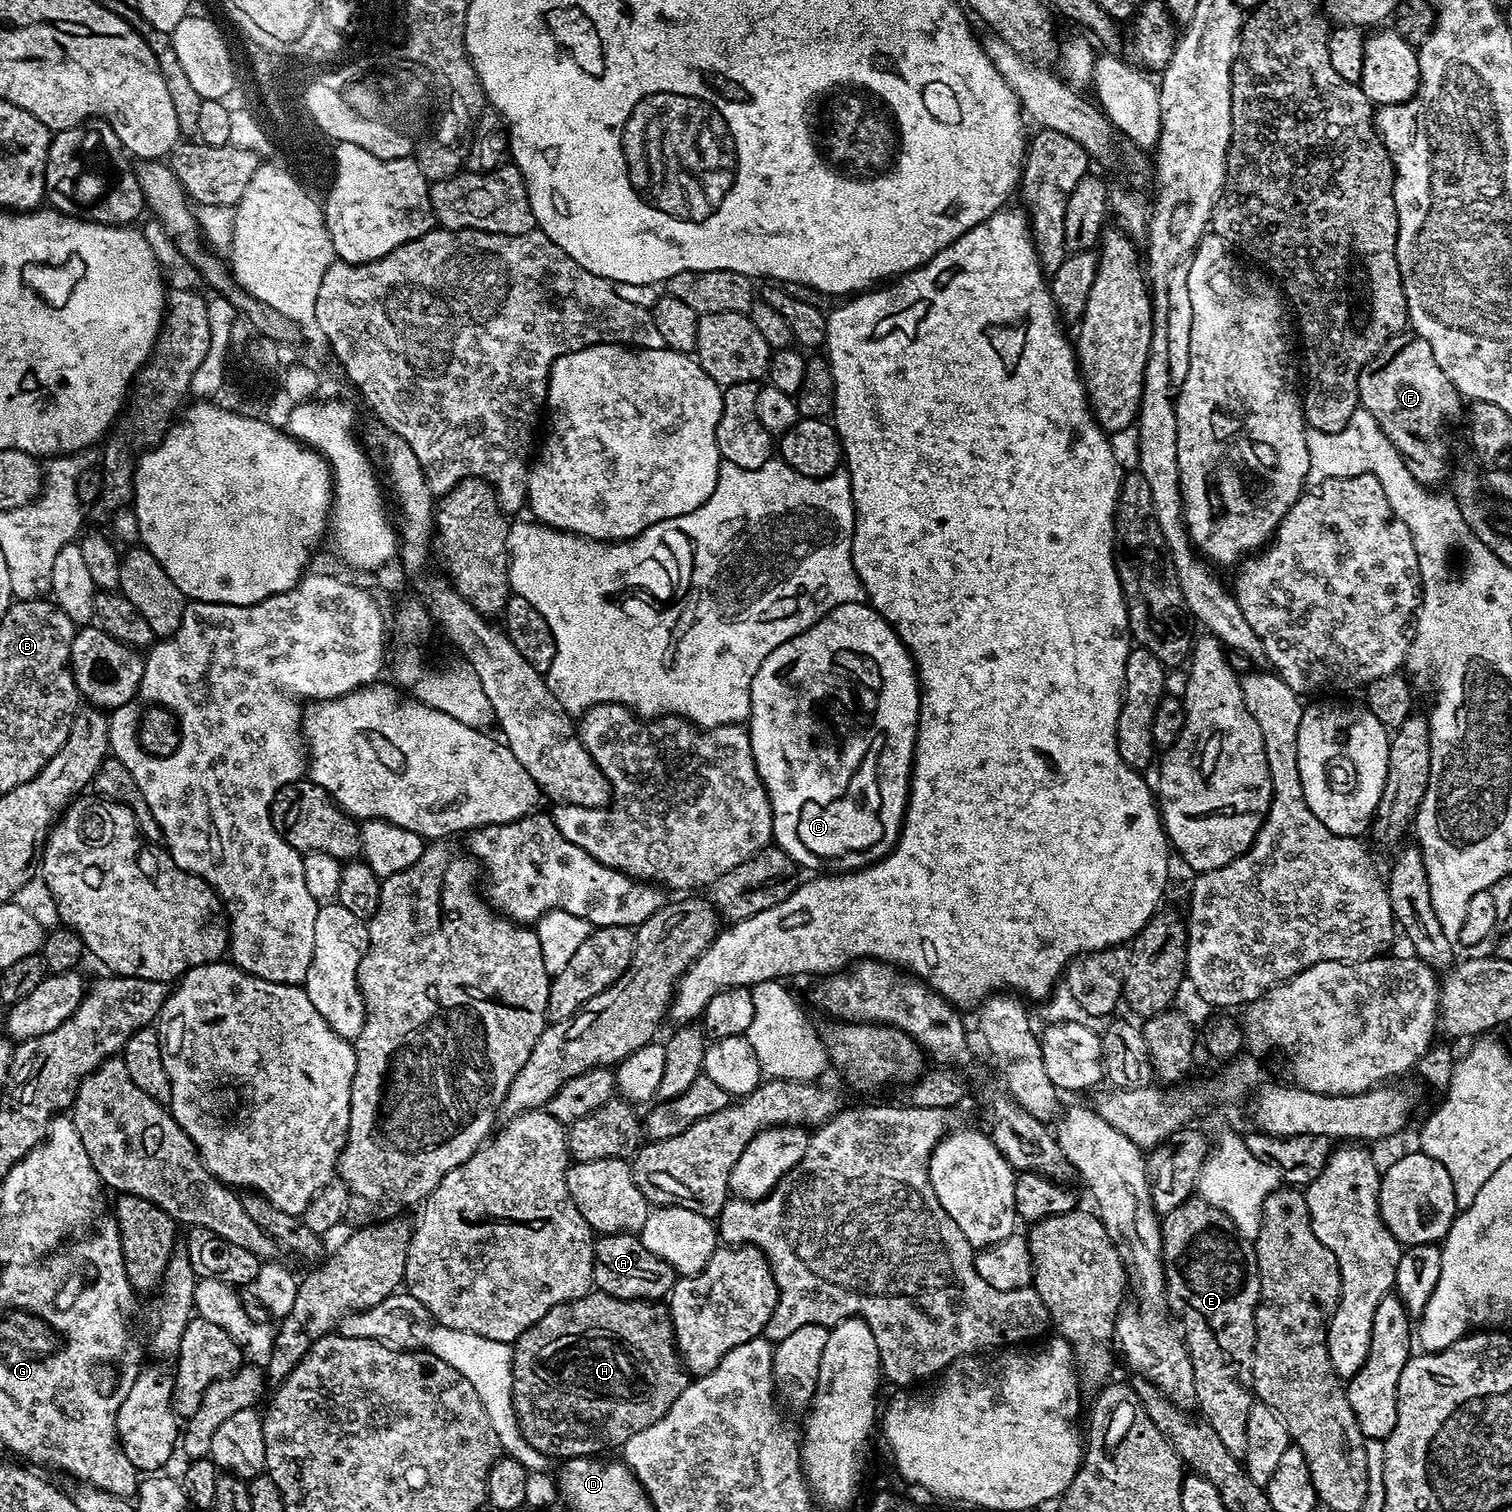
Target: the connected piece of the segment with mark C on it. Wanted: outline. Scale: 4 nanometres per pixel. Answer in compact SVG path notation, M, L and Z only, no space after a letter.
M867 602L839 604L834 610L827 612L821 620L810 625L802 634L782 642L782 646L778 646L774 650L770 650L770 654L766 654L762 666L758 666L758 674L754 674L754 682L750 686L750 714L746 721L746 727L748 729L748 737L752 743L752 749L754 750L756 769L770 798L770 806L772 807L772 839L775 847L782 849L801 869L809 868L812 871L809 873L812 874L827 873L829 870L835 869L832 868L835 864L837 864L837 869L840 872L857 872L859 868L869 868L870 865L878 863L882 857L887 856L896 847L896 842L900 839L900 830L904 826L904 812L908 808L908 790L912 787L912 759L916 753L916 727L918 726L919 717L920 682L916 674L916 666L912 663L912 656L908 652L908 647L900 641L898 634L879 616L876 609Z

